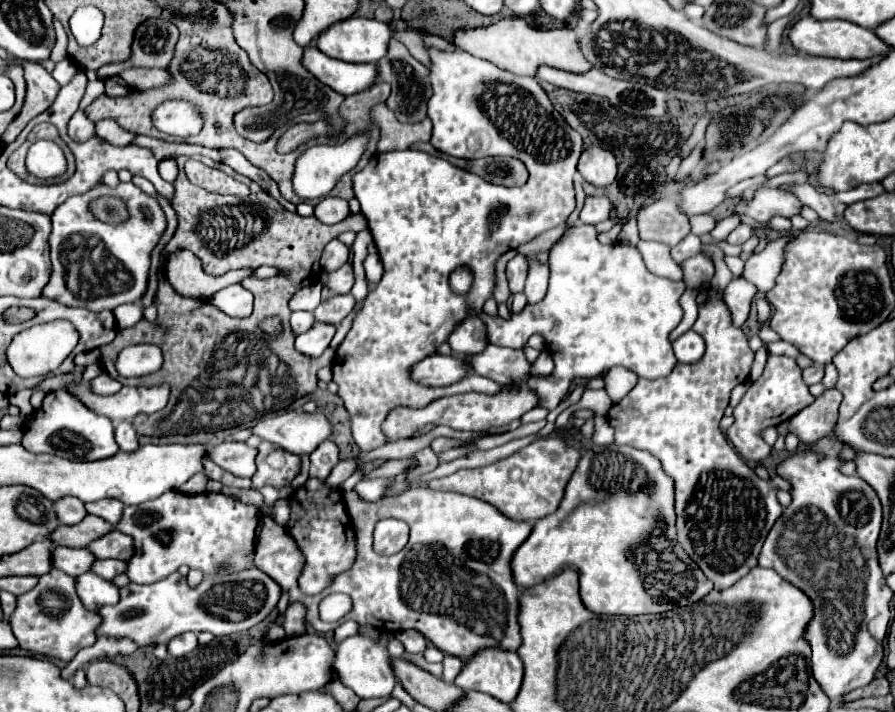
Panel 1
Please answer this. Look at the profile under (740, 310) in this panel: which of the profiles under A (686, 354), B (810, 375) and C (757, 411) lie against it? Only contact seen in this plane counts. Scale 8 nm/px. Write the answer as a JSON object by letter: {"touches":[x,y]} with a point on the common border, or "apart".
{"A":"apart","B":"apart","C":"apart"}

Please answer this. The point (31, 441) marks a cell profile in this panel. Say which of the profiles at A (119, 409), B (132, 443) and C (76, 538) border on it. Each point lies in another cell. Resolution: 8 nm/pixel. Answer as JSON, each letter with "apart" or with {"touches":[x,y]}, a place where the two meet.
{"A":{"touches":[88,406]},"B":{"touches":[114,438]},"C":"apart"}

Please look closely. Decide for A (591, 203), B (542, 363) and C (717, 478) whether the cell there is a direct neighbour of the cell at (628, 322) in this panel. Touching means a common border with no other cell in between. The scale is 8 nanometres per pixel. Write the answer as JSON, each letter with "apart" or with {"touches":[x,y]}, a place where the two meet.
{"A":{"touches":[586,223]},"B":{"touches":[553,365]},"C":{"touches":[658,377]}}

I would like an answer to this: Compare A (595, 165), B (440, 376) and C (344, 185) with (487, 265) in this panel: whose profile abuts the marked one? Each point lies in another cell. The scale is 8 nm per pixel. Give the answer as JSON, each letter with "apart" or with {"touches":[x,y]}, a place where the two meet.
{"A":{"touches":[578,160]},"B":{"touches":[433,385]},"C":{"touches":[352,184]}}

